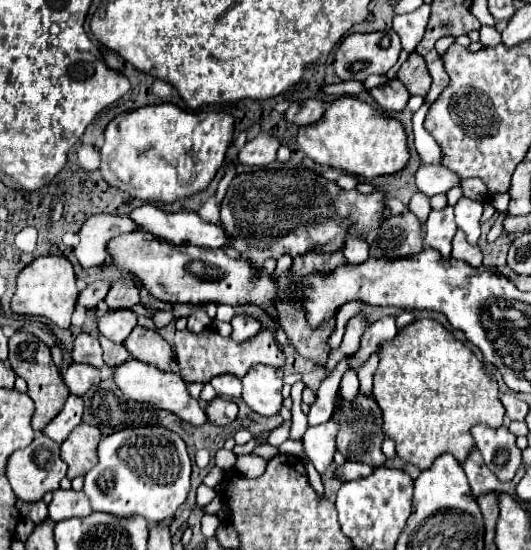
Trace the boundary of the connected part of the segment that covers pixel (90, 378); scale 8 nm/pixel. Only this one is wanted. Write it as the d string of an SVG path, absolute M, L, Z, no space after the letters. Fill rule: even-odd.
M71 363L63 373L63 381L73 395L83 395L87 389L99 385L101 377L99 377L99 369L95 369L93 365Z

